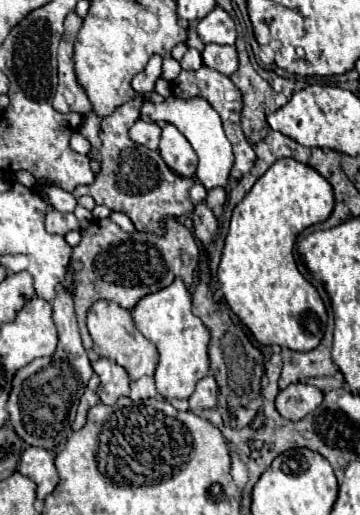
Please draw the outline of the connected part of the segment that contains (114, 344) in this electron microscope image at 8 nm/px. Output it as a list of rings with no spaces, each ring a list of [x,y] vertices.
[[[98,300],[88,310],[88,330],[90,330],[90,336],[94,340],[94,352],[98,356],[104,356],[104,358],[120,364],[128,372],[130,380],[138,380],[146,374],[148,376],[154,374],[154,368],[158,362],[158,350],[134,326],[132,314],[128,310],[120,308],[118,304],[114,304],[110,300]]]

